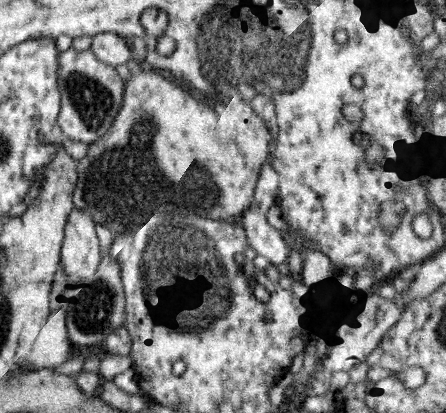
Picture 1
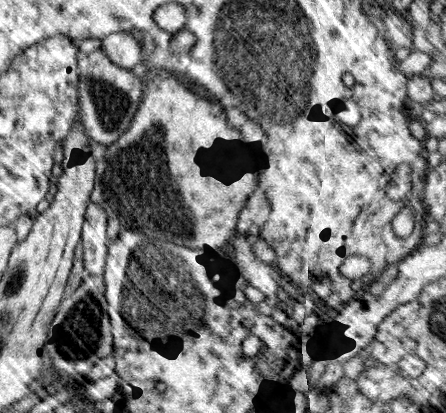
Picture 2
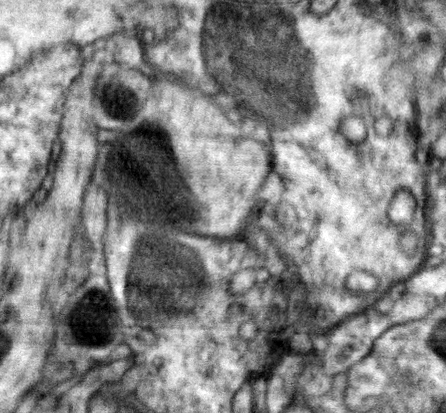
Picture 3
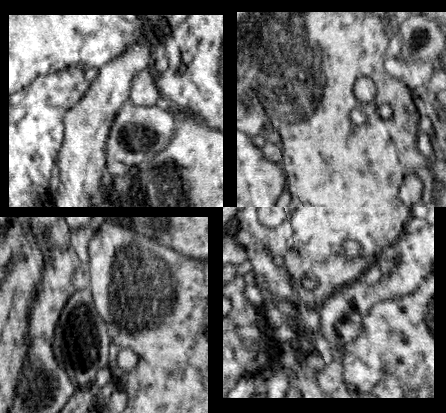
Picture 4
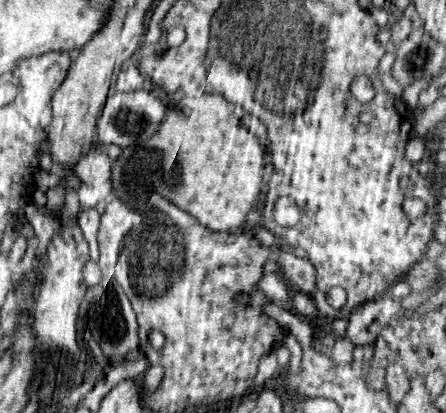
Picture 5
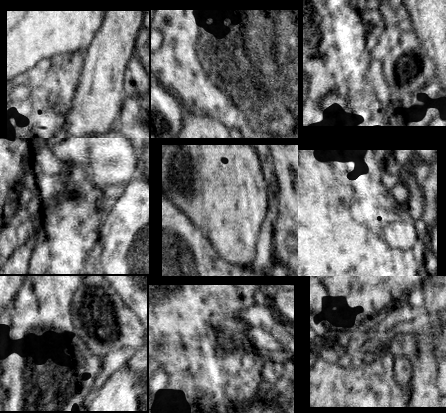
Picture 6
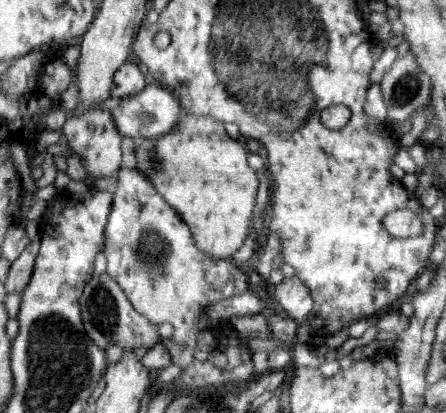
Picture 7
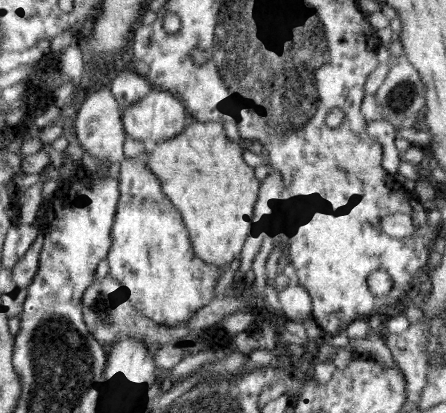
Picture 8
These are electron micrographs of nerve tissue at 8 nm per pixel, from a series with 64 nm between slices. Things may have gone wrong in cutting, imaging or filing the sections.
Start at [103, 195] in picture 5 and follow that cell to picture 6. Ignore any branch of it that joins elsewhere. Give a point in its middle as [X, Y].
[102, 146]

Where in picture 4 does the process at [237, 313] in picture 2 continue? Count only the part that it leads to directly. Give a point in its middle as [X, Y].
[151, 300]

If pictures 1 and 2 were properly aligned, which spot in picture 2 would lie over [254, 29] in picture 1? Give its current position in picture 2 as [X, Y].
[281, 22]

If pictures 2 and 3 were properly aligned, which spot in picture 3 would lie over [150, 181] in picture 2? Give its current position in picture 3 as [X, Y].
[154, 165]

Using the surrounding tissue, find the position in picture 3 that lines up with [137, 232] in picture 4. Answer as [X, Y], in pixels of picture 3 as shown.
[152, 216]

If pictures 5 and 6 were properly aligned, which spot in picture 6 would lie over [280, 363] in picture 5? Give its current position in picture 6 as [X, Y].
[279, 390]

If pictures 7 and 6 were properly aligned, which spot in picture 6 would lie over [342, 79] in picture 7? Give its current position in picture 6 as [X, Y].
[338, 68]

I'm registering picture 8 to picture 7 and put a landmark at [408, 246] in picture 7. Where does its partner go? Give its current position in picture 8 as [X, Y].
[408, 246]

